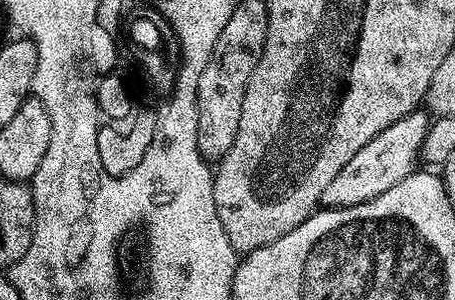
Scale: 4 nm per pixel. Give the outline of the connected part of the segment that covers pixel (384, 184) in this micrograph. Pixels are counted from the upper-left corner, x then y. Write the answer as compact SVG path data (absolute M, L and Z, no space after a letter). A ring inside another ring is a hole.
M414 111L403 115L399 123L391 123L387 131L379 131L367 147L363 147L331 179L331 184L323 190L321 205L327 209L355 207L359 203L367 203L375 199L375 195L383 195L383 191L391 191L395 183L403 183L418 168L421 161L423 139L429 134L430 114L425 111Z

